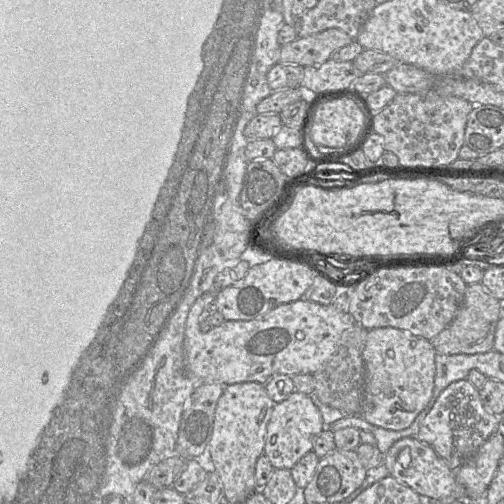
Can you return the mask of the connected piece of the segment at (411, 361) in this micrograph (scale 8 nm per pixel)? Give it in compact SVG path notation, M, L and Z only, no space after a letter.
M394 327L368 330L363 360L364 399L361 415L367 422L390 430L409 427L432 398L436 350L431 340Z

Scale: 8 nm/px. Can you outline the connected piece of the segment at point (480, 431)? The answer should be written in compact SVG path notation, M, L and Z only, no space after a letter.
M462 379L452 382L440 393L420 424L417 438L430 445L456 472L499 429L502 429L500 416L488 411L482 403L479 389L468 379Z

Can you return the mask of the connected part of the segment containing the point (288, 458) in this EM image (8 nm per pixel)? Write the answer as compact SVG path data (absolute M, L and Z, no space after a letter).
M295 390L286 400L274 405L267 427L264 454L275 469L291 470L306 453L313 450L316 437L326 428L313 398Z

